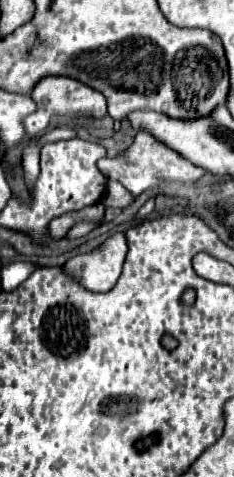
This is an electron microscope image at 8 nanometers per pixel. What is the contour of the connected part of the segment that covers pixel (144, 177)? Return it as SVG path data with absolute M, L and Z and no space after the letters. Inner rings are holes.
M139 131L135 137L135 143L131 145L131 149L125 155L115 157L115 159L109 159L109 157L101 159L99 169L105 177L119 181L131 195L139 195L149 187L157 187L161 179L197 181L207 173L203 167L189 163L183 155L177 155L177 151L173 151L171 147L165 147L165 143L157 143L157 139L153 139L153 135L149 135L149 131Z

